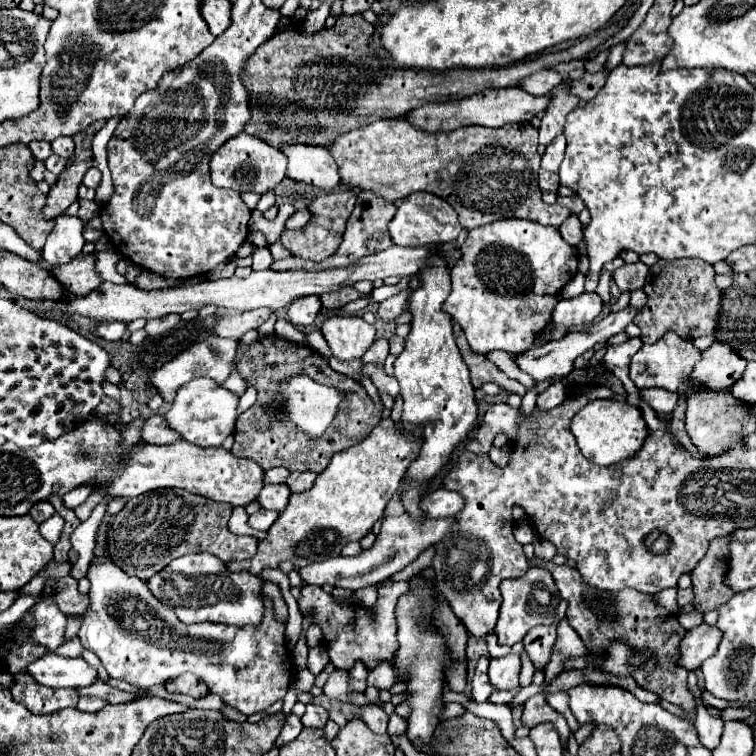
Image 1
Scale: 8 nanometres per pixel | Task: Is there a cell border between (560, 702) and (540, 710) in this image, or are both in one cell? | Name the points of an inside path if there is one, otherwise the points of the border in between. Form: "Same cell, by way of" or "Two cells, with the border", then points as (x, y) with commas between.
Two cells, with the border (546, 695), (547, 702), (555, 710), (557, 710), (557, 712), (560, 712), (565, 717), (565, 720), (567, 721), (567, 724), (569, 725), (571, 731)

